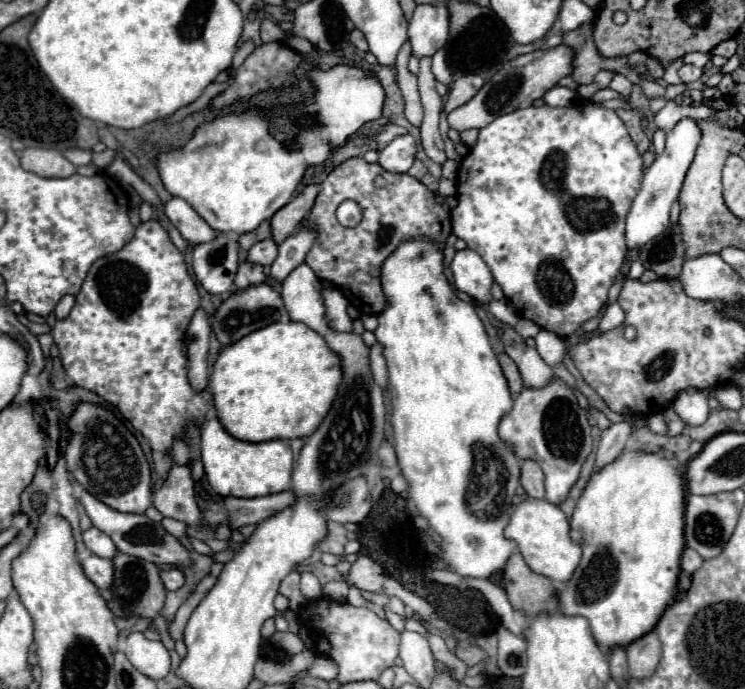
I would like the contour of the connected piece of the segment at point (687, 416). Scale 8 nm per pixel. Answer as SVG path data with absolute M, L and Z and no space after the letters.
M687 388L683 390L675 400L673 400L675 412L681 416L681 420L689 426L699 426L707 420L709 416L709 404L707 404L707 394L697 388Z

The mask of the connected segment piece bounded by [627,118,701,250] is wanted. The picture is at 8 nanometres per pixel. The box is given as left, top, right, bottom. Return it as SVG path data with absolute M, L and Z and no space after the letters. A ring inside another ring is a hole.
M691 118L681 120L671 132L667 132L665 152L661 156L657 156L655 162L647 168L641 190L633 200L631 212L627 214L627 248L629 250L639 250L641 246L645 246L649 240L659 236L669 226L671 204L679 196L681 184L685 180L685 172L689 170L689 164L693 162L699 138L701 138L701 130L697 128L695 120L691 120Z

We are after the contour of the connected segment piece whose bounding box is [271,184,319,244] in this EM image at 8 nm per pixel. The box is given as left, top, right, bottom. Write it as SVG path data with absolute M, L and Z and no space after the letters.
M309 184L289 204L285 204L281 210L275 212L275 216L271 218L271 228L273 228L273 240L277 244L285 240L289 234L293 234L295 228L301 224L301 220L309 214L317 198L317 192L319 192L317 184Z

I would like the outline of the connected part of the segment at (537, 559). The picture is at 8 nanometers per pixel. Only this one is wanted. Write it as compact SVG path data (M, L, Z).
M525 500L517 504L511 522L505 528L505 536L517 542L519 552L523 554L529 568L555 582L567 584L579 566L581 546L569 538L569 522L563 510L555 504L549 504L547 500Z

